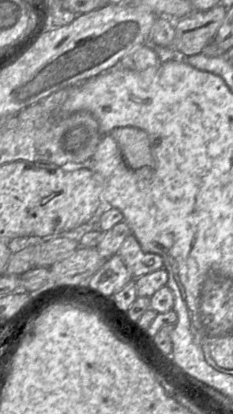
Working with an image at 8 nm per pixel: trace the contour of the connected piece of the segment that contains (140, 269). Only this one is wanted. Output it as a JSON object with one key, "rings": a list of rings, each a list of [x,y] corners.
{"rings":[[[132,234],[126,237],[118,253],[134,279],[164,267],[163,258],[155,253],[143,251]]]}

